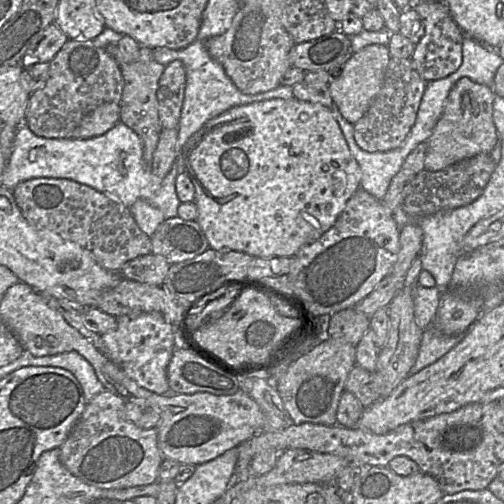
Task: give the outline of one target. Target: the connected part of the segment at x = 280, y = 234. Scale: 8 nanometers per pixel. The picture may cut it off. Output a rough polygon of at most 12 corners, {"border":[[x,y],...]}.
{"border":[[233,107],[181,147],[211,249],[292,257],[362,172],[331,109]]}

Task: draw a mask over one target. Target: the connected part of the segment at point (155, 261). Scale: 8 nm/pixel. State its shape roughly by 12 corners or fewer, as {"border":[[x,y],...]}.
{"border":[[150,253],[126,262],[123,278],[162,286],[171,263]]}

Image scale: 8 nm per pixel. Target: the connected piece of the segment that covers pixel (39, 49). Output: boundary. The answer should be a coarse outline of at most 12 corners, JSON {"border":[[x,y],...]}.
{"border":[[53,22],[27,50],[25,69],[50,63],[68,40]]}

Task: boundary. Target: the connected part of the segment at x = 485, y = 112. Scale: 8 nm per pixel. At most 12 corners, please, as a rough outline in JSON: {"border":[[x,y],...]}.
{"border":[[462,77],[426,141],[425,170],[493,150],[495,96]]}

